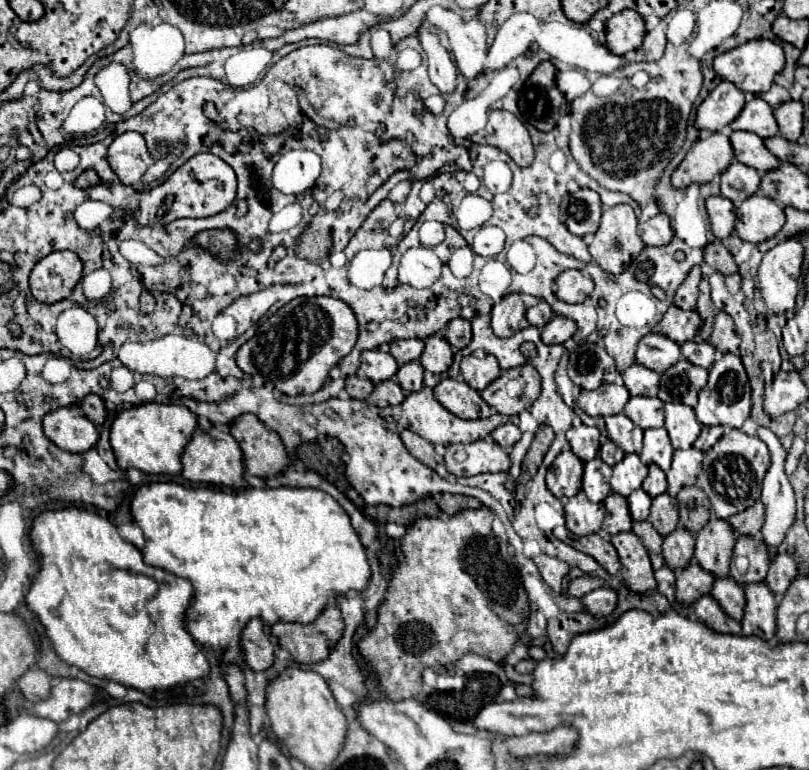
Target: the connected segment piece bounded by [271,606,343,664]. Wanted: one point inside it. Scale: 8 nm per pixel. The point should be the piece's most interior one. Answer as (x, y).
(307, 643)

